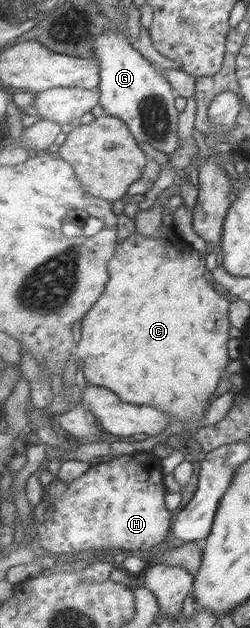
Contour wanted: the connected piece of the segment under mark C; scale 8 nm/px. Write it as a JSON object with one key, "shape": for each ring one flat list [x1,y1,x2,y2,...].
{"shape":[[165,214,163,215,163,225,162,225,162,234,161,238,147,238,143,235,136,234,134,232,133,235,130,235,123,241,119,242,116,254,110,259,110,272,111,277,110,281,111,283,107,282,106,289,103,290,103,299,99,299,99,303,95,303,95,307,93,309,90,309,89,313,85,315,83,318,81,324,81,336,82,339,78,342,78,353,79,357,83,360,83,373,85,375,85,379,89,385,93,386,101,386,106,387,107,389,110,389,111,391,114,391,117,393,117,395,121,398,121,401,124,401,125,403,134,403,135,405,152,405,153,407,158,407,161,411,166,411,170,417,172,417,173,423,183,423,184,431,181,431,180,433,191,431,192,429,195,429,195,427,202,427,201,423,203,423,203,417,205,417,205,413,207,413,207,409,211,407,211,397,213,397,213,393,217,391,217,387,219,387,219,380,221,377,223,377,225,372,225,367,229,365,229,362,232,361,231,358,229,358,229,339,231,339,231,335,229,335,229,329,231,329,231,320,230,320,230,302,227,300,227,294,225,294,222,290,220,290,211,280,209,273,207,272,207,269,205,269,205,260,204,258,201,258,201,256,198,256,196,252,193,251,193,249,187,245,184,241,182,241,179,238,179,235,175,232,175,228,173,228,173,214]]}

